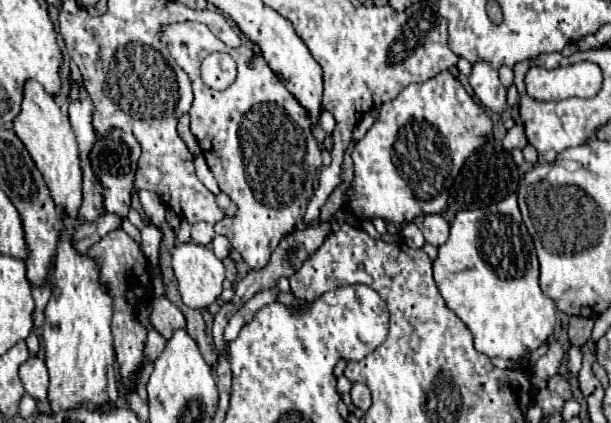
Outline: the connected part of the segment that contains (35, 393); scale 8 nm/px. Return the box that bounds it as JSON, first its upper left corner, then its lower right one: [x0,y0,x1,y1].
[19,356,49,400]

